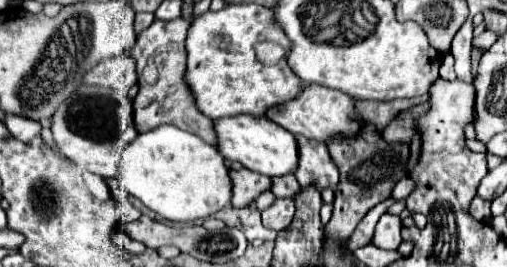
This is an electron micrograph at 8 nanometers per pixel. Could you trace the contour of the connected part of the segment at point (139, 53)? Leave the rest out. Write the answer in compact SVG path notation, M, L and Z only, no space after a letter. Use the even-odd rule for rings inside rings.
M172 19L172 21L154 21L148 29L144 29L138 39L136 45L132 49L132 55L136 59L138 65L138 95L134 99L134 125L138 129L138 133L146 133L158 125L174 125L182 131L194 133L200 139L204 139L210 145L218 145L216 133L214 133L214 121L210 117L206 117L204 113L198 113L194 95L190 93L190 87L184 81L186 75L186 33L190 29L190 19ZM148 59L154 59L154 63L158 65L158 81L154 85L146 83L146 79L142 77L142 71L148 63Z

